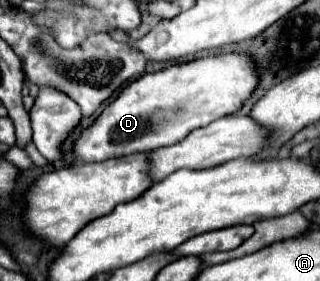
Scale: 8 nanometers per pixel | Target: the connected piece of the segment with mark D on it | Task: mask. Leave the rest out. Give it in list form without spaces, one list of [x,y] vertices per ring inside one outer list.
[[[221,54],[143,74],[125,86],[95,122],[81,132],[71,148],[73,158],[103,162],[117,158],[117,152],[151,152],[179,142],[191,130],[239,110],[257,86],[257,72],[253,68],[255,64],[249,62],[249,56]]]

